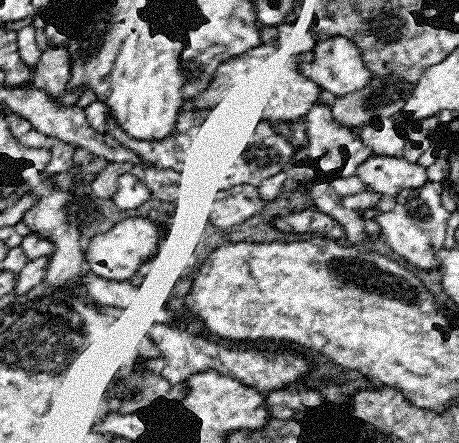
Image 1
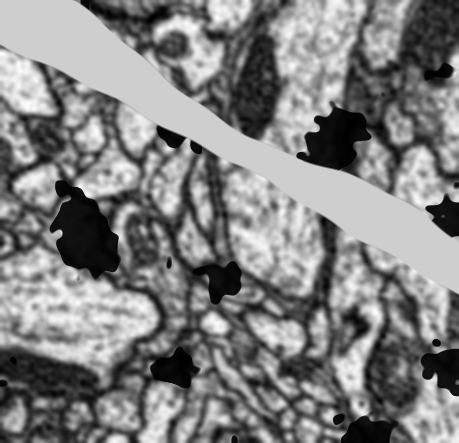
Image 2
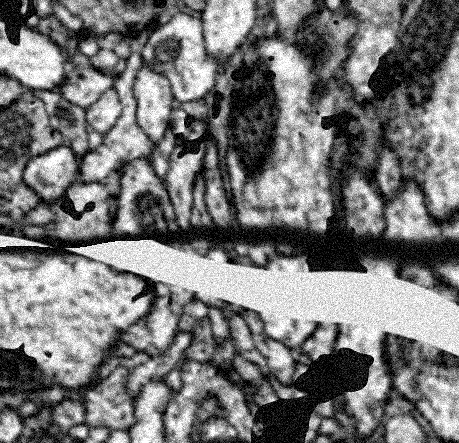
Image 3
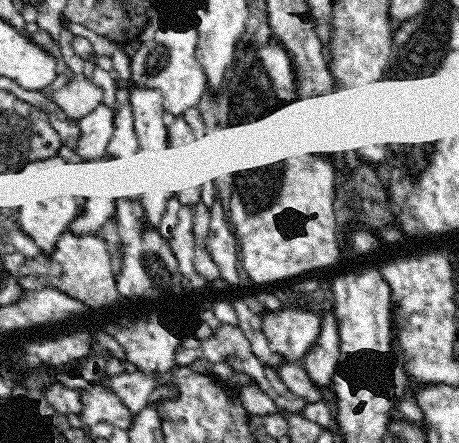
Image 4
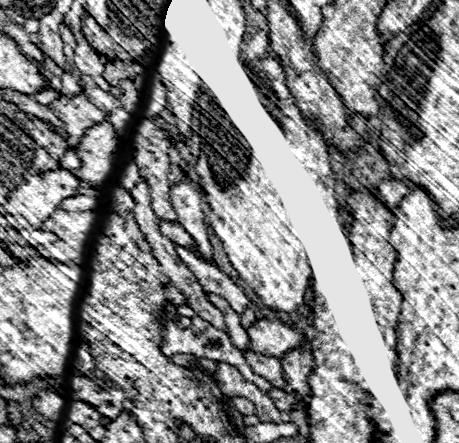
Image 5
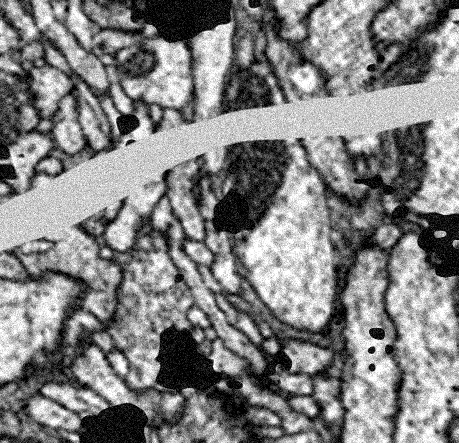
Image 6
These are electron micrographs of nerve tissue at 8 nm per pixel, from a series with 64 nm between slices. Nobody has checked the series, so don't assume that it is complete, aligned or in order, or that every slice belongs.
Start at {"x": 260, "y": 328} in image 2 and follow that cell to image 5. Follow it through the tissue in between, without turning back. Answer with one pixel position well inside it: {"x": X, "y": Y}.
{"x": 275, "y": 339}

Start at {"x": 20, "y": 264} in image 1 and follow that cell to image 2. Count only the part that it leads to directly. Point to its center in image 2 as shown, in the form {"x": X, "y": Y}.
{"x": 305, "y": 405}

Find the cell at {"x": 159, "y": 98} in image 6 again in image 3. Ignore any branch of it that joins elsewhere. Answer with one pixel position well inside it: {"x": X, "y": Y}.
{"x": 179, "y": 49}

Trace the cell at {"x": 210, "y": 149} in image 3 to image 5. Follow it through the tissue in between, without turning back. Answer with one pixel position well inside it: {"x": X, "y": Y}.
{"x": 188, "y": 203}

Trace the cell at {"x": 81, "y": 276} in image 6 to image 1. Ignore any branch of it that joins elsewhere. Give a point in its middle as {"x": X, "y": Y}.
{"x": 279, "y": 90}

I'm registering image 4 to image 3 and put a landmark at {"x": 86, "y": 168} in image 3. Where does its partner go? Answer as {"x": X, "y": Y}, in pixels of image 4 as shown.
{"x": 89, "y": 206}

